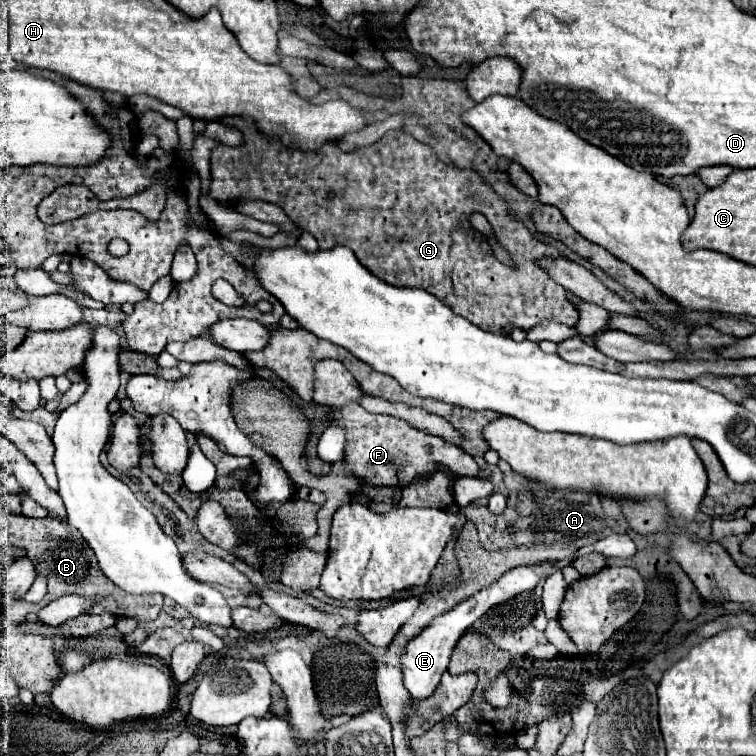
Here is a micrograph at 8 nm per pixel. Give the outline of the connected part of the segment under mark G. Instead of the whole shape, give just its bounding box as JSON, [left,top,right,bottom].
[210,116,578,334]

